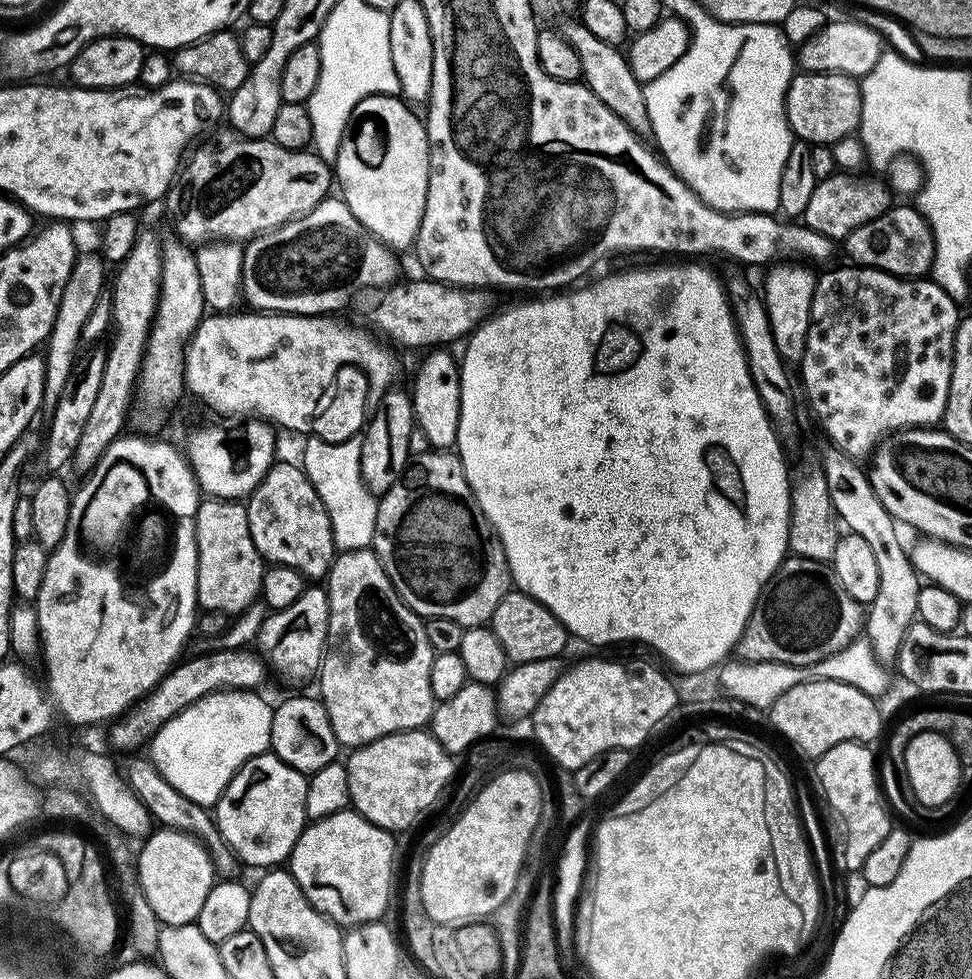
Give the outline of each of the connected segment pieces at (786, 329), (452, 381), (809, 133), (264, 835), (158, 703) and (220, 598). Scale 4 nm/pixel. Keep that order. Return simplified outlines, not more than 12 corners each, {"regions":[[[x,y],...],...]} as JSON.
{"regions":[[[800,262],[769,267],[762,299],[774,346],[799,366],[817,273]],[[432,350],[410,387],[412,419],[436,450],[455,449],[460,366]],[[837,72],[796,74],[785,116],[797,141],[859,129],[862,88]],[[250,758],[214,806],[241,865],[291,857],[308,820],[305,773]],[[217,647],[177,663],[111,725],[140,748],[211,692],[256,690],[259,651]],[[201,499],[197,602],[232,618],[266,561],[238,500]]]}

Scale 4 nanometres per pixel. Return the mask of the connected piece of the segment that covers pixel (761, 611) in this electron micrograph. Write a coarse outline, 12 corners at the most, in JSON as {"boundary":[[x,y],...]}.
{"boundary":[[792,554],[734,656],[807,668],[854,643],[862,605],[831,563]]}

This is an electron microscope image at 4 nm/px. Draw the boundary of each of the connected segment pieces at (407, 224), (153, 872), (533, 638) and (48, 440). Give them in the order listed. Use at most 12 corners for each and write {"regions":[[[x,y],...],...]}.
{"regions":[[[400,96],[362,98],[334,180],[387,248],[426,210],[428,130]],[[157,827],[134,860],[159,923],[196,923],[218,879],[195,836]],[[519,590],[490,627],[513,665],[563,657],[570,633]],[[105,349],[73,367],[51,409],[38,456],[41,473],[72,463],[86,430]]]}

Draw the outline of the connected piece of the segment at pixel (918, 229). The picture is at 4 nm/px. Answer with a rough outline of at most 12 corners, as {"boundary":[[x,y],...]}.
{"boundary":[[893,206],[845,236],[857,265],[905,278],[932,271],[919,208]]}

